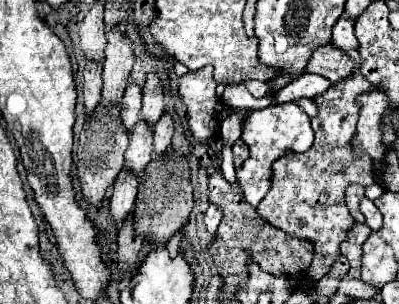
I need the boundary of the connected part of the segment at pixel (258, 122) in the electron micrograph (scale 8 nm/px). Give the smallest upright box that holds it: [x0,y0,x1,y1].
[237,104,313,208]

